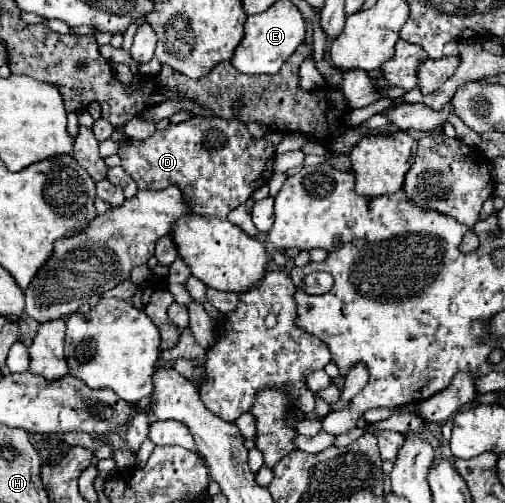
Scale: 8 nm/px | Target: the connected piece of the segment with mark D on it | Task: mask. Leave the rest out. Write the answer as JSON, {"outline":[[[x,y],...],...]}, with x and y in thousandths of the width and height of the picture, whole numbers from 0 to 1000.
{"outline":[[[376,233],[349,249],[337,245],[285,280],[253,280],[234,296],[234,308],[273,376],[313,380],[352,368],[384,423],[432,435],[448,435],[459,416],[487,404],[543,344],[543,288],[495,272],[471,237]]]}

